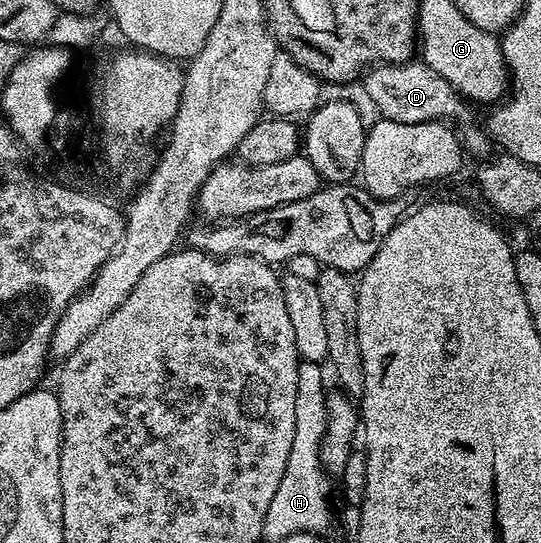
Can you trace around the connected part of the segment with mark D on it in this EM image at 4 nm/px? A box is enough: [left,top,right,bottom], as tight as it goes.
[364,60,466,124]

